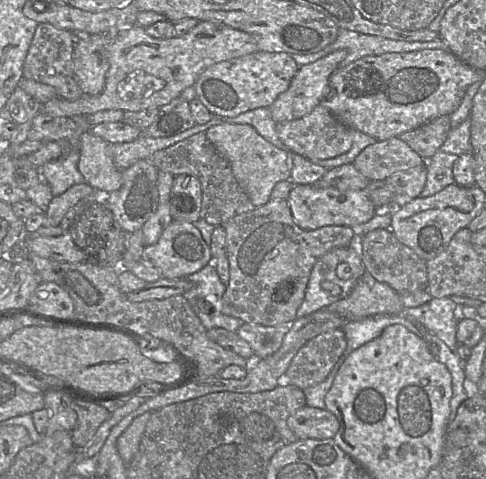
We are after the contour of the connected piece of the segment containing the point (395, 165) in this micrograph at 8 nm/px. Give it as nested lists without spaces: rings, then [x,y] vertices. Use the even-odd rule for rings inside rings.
[[[399,137],[379,140],[363,149],[353,161],[369,181],[384,181],[397,172],[425,164],[425,160]]]

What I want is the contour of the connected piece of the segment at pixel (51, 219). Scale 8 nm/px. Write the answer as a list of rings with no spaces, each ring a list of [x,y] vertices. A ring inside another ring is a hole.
[[[87,182],[71,186],[58,196],[54,196],[45,212],[45,226],[58,226],[66,212],[81,199],[98,200],[99,194]]]

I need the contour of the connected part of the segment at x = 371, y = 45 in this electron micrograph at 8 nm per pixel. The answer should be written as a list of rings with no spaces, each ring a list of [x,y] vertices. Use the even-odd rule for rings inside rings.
[[[339,28],[335,41],[324,49],[305,55],[291,54],[299,67],[310,64],[336,50],[346,50],[347,56],[339,64],[343,68],[347,63],[364,56],[375,56],[384,53],[413,52],[425,49],[448,50],[442,39],[428,42],[400,41],[384,38],[381,36],[363,34],[356,31]]]

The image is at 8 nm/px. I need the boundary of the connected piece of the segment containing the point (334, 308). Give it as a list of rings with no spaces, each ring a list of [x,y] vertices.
[[[366,271],[346,298],[330,304],[326,309],[352,321],[378,314],[398,315],[404,308],[398,292]]]

